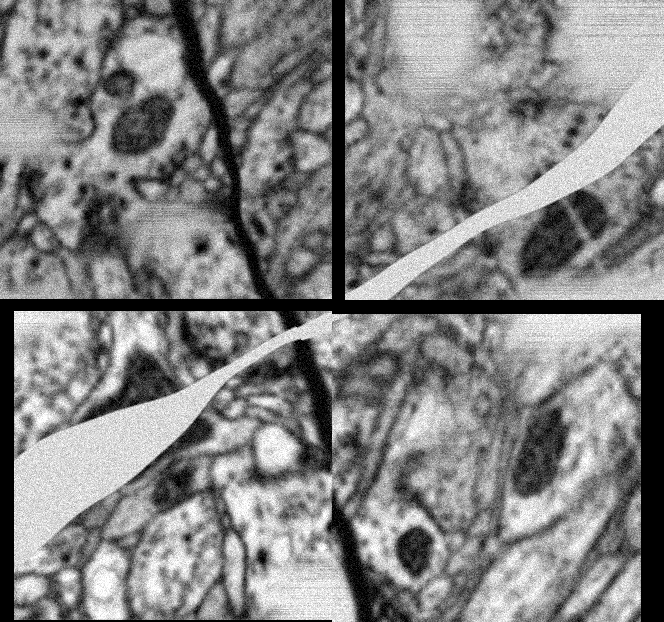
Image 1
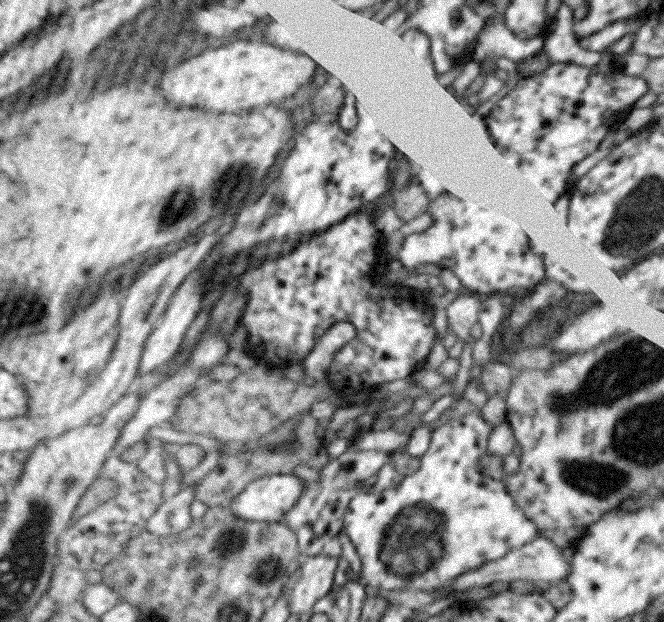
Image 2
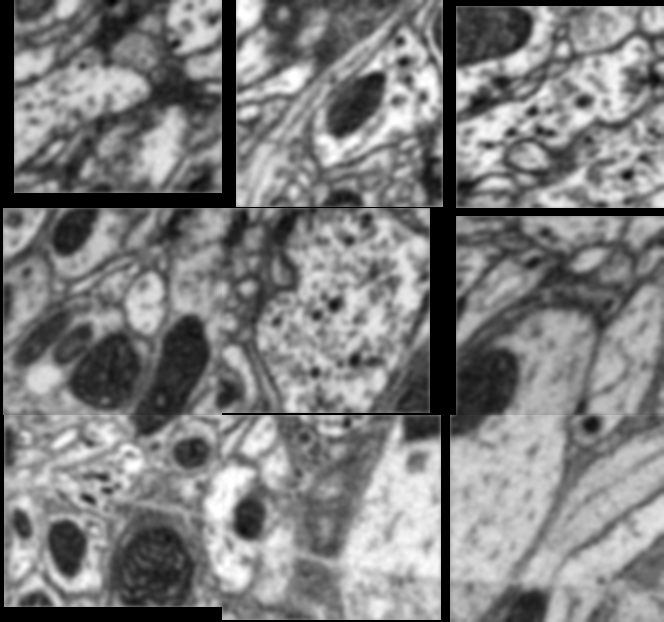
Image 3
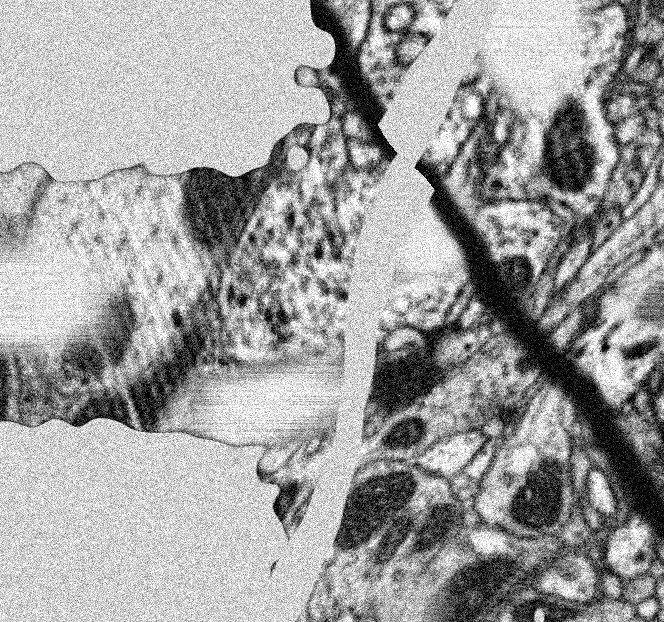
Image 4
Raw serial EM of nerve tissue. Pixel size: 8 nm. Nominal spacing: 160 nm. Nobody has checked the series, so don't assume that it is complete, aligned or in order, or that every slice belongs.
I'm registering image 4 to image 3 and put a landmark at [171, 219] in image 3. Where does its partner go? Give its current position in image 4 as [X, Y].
[512, 415]

